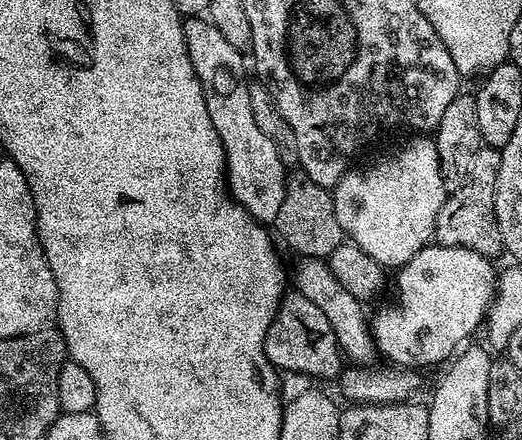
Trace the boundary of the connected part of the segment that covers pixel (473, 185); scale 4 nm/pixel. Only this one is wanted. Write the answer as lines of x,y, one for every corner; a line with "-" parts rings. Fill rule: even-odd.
482,147
476,150
472,161
472,174
460,186
460,190
449,193
442,204
434,223
433,239
443,248
471,248
487,258
502,256
504,249
500,238
500,226
494,213
494,191
496,178
500,174
502,154
499,149

